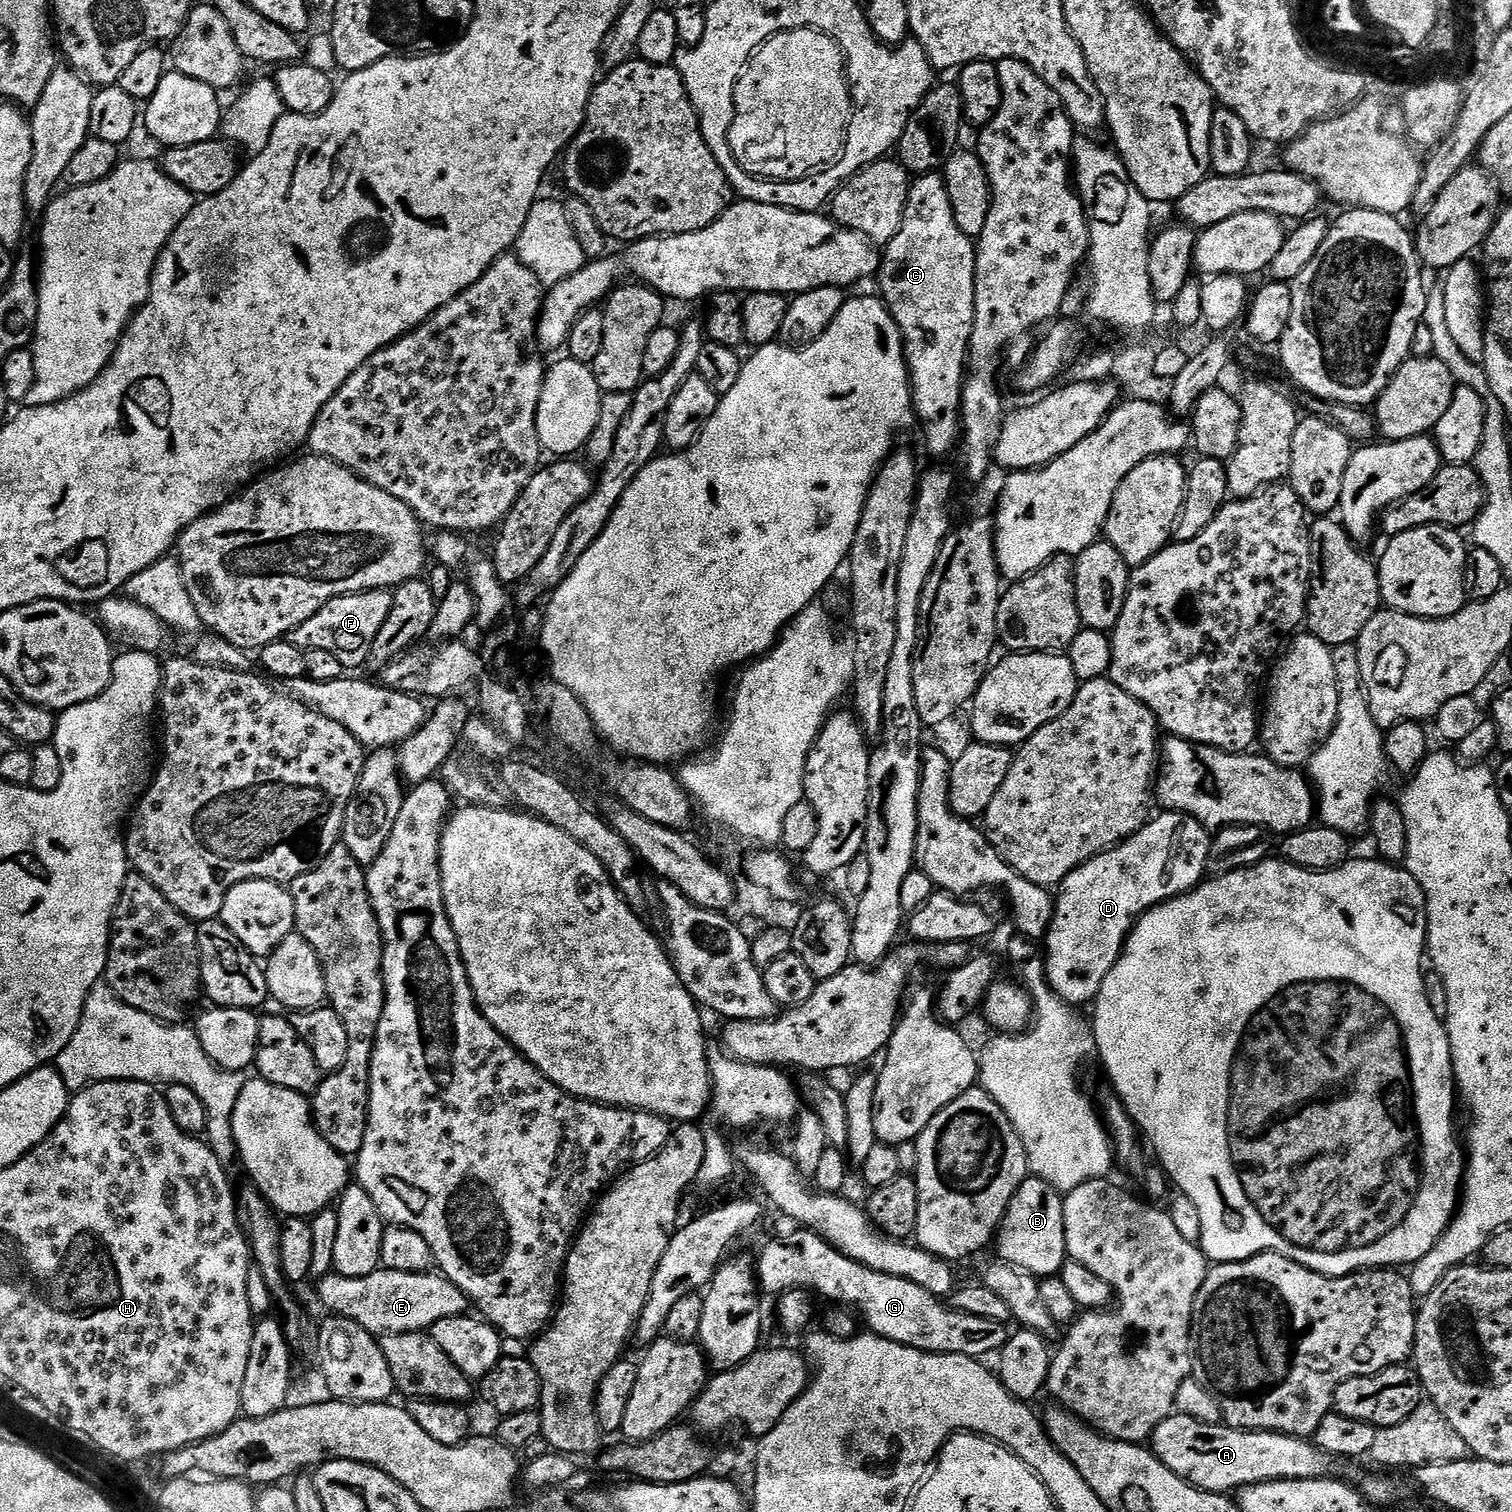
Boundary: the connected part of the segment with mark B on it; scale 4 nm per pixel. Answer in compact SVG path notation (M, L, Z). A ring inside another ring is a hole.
M1029 1178L1018 1186L1008 1212L1000 1223L998 1245L999 1259L1030 1270L1038 1278L1055 1276L1064 1266L1067 1257L1064 1233L1064 1202L1061 1193L1046 1182Z

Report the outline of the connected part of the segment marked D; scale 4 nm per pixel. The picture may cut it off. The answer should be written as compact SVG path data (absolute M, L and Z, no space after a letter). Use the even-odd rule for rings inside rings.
M1167 810L1153 815L1147 824L1142 826L1130 838L1120 841L1105 852L1099 852L1082 866L1075 868L1058 885L1054 899L1054 918L1048 927L1048 935L1042 941L1044 953L1044 973L1048 976L1048 985L1066 1003L1073 1006L1091 1005L1095 1001L1098 990L1102 990L1102 982L1106 982L1106 974L1114 970L1114 962L1118 962L1128 934L1132 927L1140 921L1141 916L1154 906L1182 896L1205 879L1208 870L1208 851L1212 845L1210 833L1192 816L1181 812Z

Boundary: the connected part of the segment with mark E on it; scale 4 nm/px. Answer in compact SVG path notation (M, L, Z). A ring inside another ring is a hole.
M380 1268L362 1278L329 1274L319 1284L320 1300L329 1308L327 1311L331 1315L350 1318L377 1338L403 1332L424 1332L432 1329L434 1322L463 1316L470 1308L464 1292L435 1271L402 1274L402 1270Z

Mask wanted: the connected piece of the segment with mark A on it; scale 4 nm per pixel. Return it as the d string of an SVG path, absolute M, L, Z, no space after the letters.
M1173 1414L1154 1430L1150 1450L1178 1478L1203 1492L1232 1494L1237 1490L1271 1480L1323 1480L1334 1464L1311 1439L1288 1436L1285 1432L1258 1432L1230 1428L1227 1424L1198 1422Z

